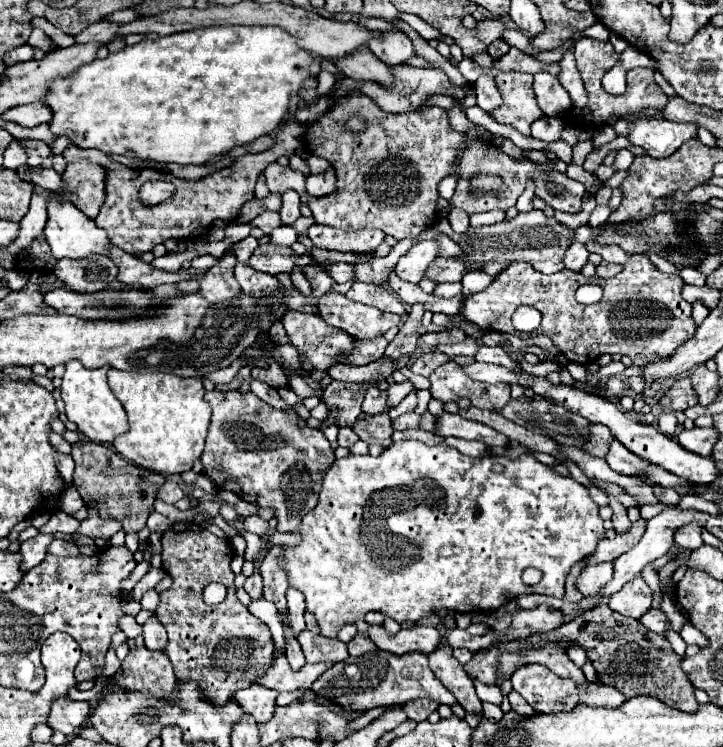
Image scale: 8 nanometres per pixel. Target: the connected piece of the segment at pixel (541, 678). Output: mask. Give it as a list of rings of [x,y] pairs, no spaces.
[[[542,664],[518,668],[512,676],[514,690],[540,714],[572,712],[580,706],[580,688],[574,680],[556,676]]]

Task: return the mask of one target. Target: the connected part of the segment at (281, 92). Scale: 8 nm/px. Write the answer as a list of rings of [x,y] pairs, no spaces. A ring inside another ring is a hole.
[[[210,26],[210,28],[202,28],[202,30],[188,30],[188,32],[178,32],[178,34],[170,34],[170,36],[160,36],[156,40],[142,40],[138,44],[126,46],[116,54],[108,54],[104,60],[96,58],[90,64],[82,64],[80,70],[68,74],[68,76],[58,76],[48,84],[48,92],[44,96],[44,104],[52,110],[52,120],[48,122],[50,130],[56,136],[68,136],[70,142],[78,148],[98,148],[104,154],[134,154],[132,158],[140,158],[140,160],[152,160],[152,162],[164,162],[164,164],[206,164],[210,158],[218,156],[218,154],[226,154],[230,148],[234,146],[242,146],[248,142],[254,142],[258,136],[270,134],[274,132],[282,120],[286,118],[288,112],[288,100],[292,92],[298,92],[302,82],[306,78],[310,78],[308,68],[310,68],[312,56],[308,52],[304,52],[304,48],[300,48],[296,44],[296,40],[292,36],[288,36],[288,32],[280,30],[280,28],[264,28],[264,26]]]

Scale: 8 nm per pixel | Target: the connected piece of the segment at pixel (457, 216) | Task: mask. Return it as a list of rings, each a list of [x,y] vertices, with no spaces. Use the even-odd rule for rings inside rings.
[[[452,208],[452,210],[450,210],[448,222],[450,222],[450,226],[452,226],[454,232],[464,232],[464,230],[470,226],[468,214],[466,214],[464,210],[458,210],[458,208]]]

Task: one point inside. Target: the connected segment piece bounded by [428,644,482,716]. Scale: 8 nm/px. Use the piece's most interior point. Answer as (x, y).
(448, 670)

